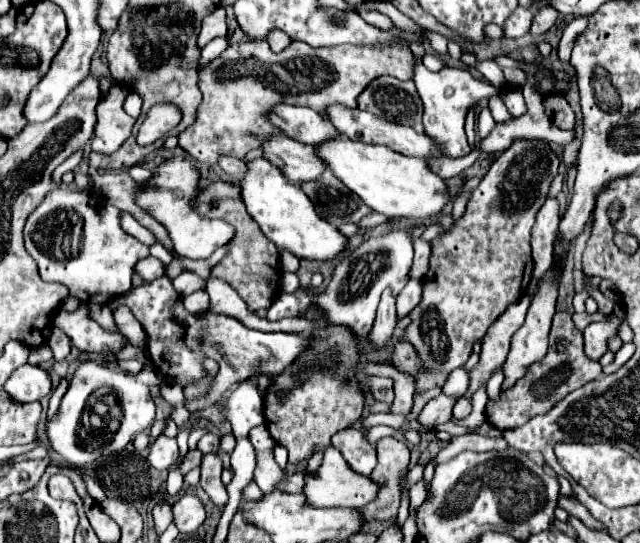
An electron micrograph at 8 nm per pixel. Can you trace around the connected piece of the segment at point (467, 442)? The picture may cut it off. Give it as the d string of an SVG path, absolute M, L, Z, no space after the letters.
M466 434L466 436L452 438L452 442L438 452L436 460L438 462L450 460L454 454L458 454L462 450L486 452L486 450L504 450L504 448L506 448L506 440L504 438L486 438L486 436L478 436L478 434Z

